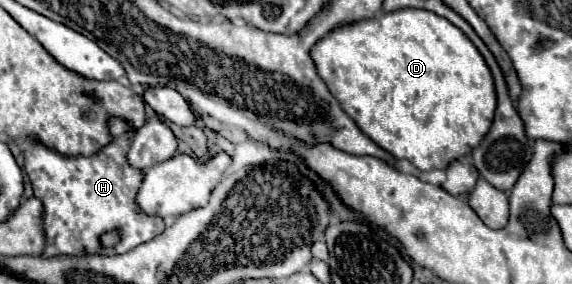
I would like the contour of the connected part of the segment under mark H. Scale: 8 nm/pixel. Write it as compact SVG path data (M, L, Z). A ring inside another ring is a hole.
M111 119L109 131L113 143L91 157L63 157L41 143L31 143L25 149L23 169L29 175L35 197L43 203L43 229L47 235L43 257L121 255L165 231L165 221L161 217L149 217L137 211L135 193L143 173L125 163L125 151L133 139L129 125L121 119ZM111 229L123 231L123 237L113 249L101 249L99 235Z

